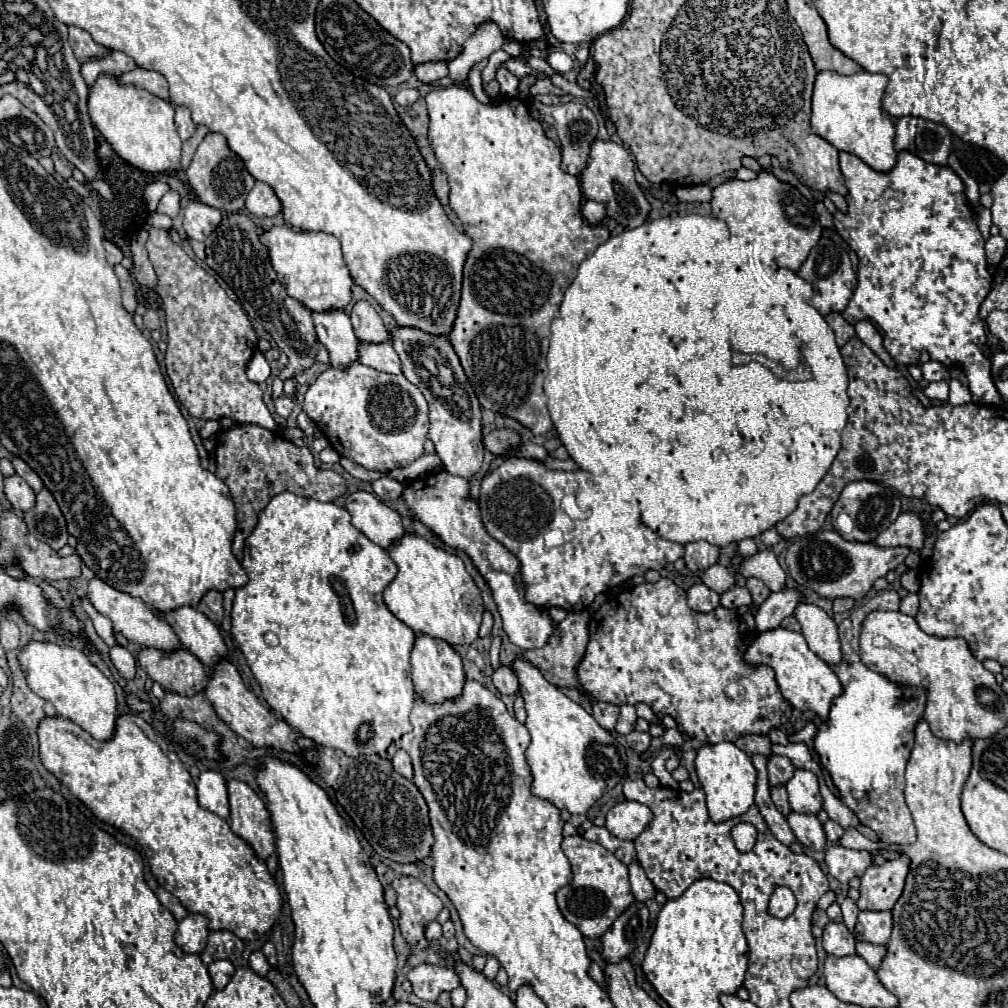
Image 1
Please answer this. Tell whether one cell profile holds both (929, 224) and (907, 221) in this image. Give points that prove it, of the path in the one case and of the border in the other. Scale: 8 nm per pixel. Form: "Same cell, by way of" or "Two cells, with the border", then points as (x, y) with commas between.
Same cell, by way of (918, 223)

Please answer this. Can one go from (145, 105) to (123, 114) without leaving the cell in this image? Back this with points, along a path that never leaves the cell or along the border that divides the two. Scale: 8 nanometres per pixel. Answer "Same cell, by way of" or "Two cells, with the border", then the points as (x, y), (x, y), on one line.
Same cell, by way of (135, 113)

